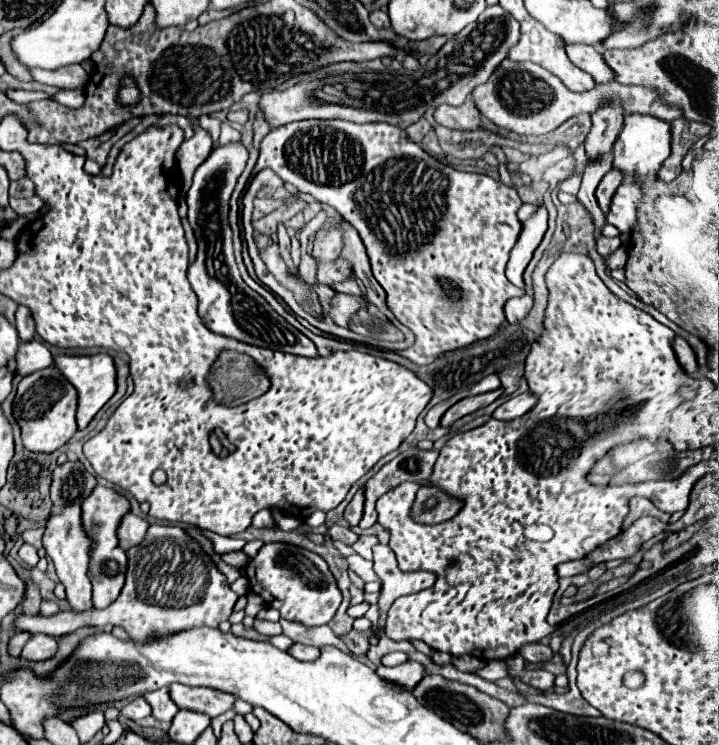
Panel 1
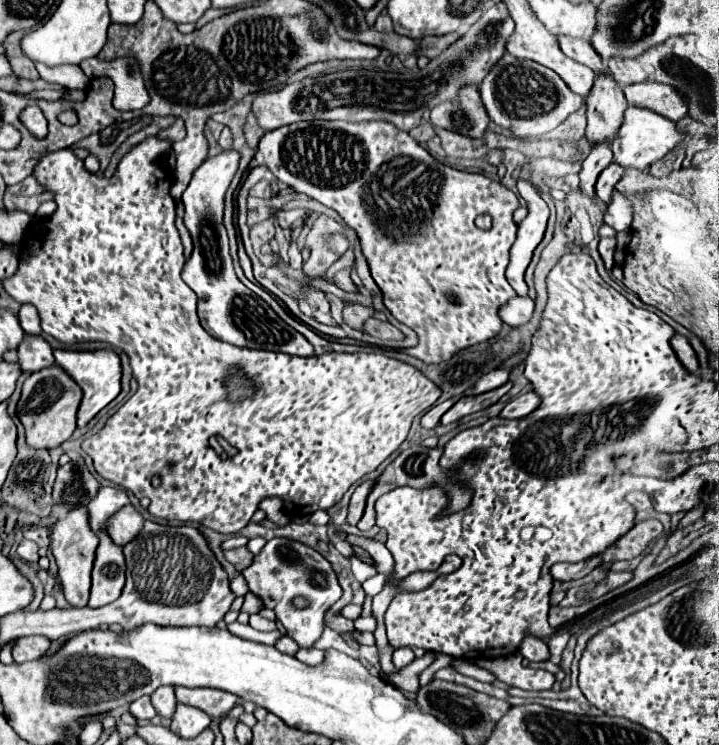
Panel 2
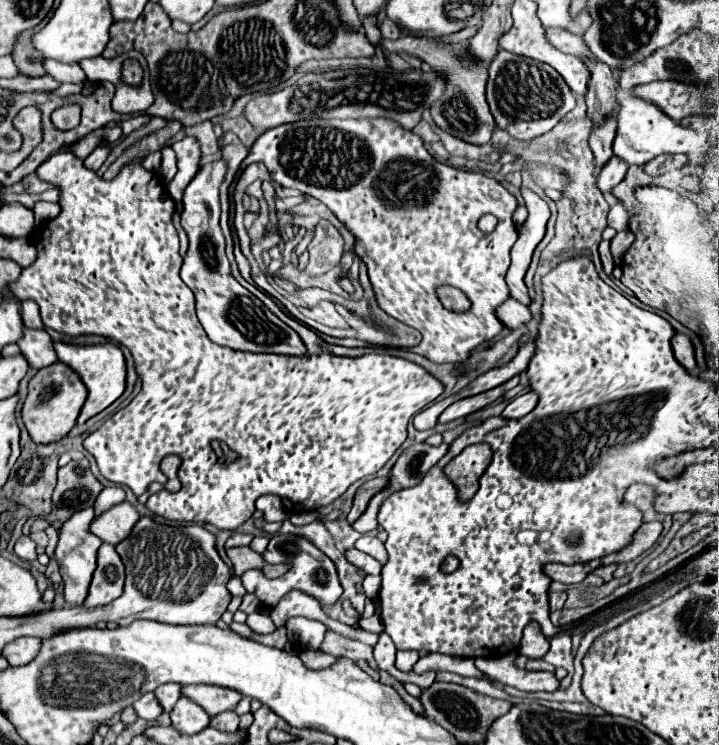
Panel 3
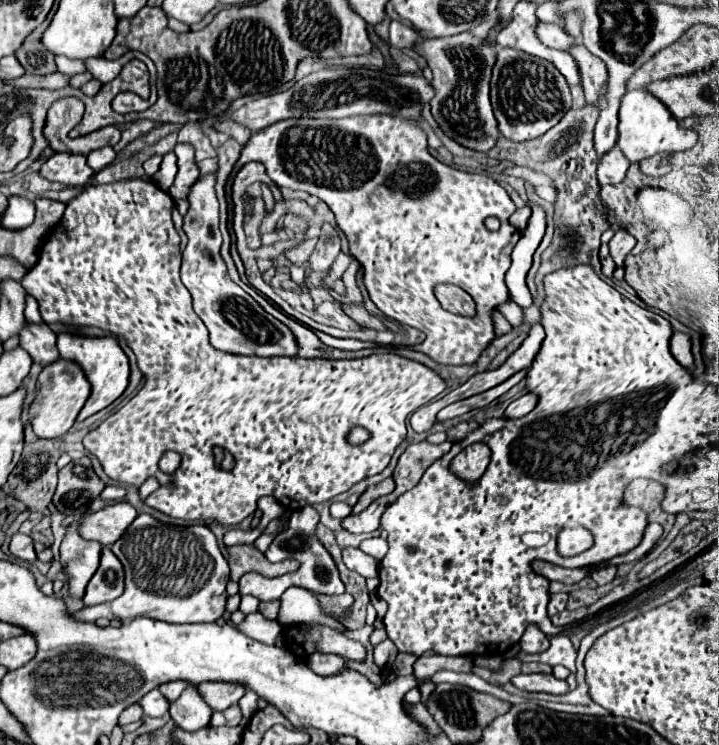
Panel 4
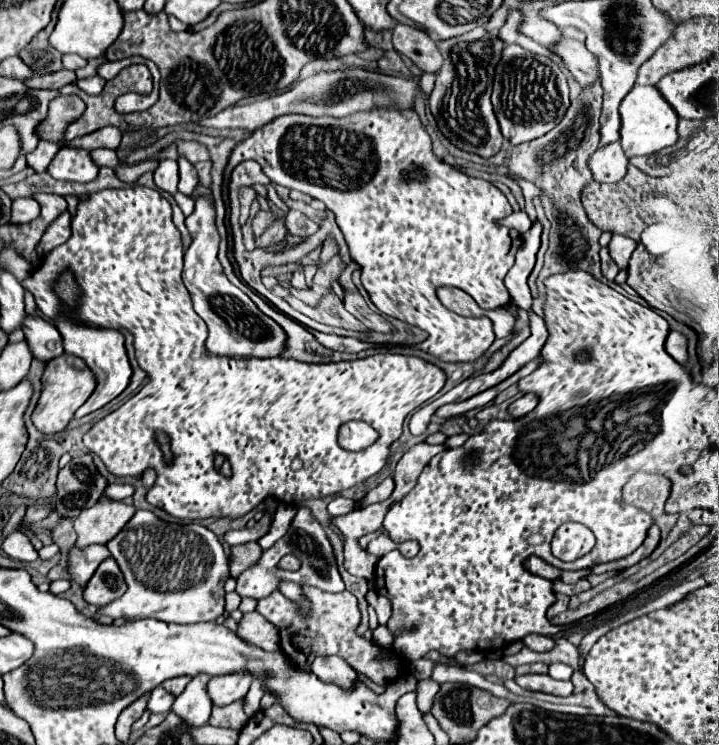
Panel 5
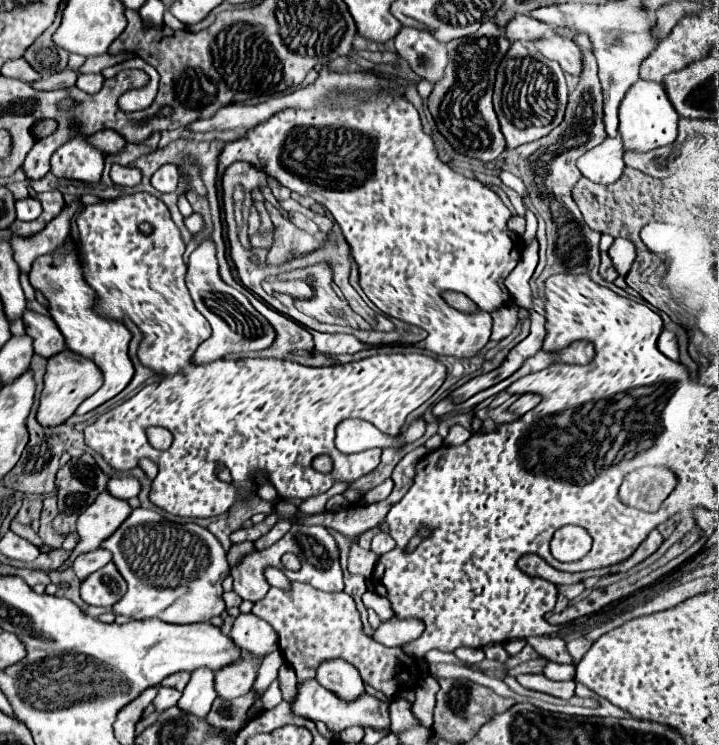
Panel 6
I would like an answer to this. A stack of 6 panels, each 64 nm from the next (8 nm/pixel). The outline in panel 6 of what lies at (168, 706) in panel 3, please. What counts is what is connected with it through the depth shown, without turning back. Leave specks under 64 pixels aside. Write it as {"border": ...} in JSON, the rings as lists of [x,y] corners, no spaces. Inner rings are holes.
{"border":[[[178,672],[178,674],[172,674],[172,676],[164,678],[164,686],[176,688],[178,692],[182,692],[184,686],[188,684],[188,680],[190,680],[190,674],[188,674],[188,672]]]}

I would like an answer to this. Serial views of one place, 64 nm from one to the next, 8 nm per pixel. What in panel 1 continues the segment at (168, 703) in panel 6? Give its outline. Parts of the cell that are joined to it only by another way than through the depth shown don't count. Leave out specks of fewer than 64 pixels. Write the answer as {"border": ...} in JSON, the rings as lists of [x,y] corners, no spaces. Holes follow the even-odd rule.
{"border":[[[140,696],[140,698],[134,698],[132,702],[128,702],[122,710],[120,710],[120,720],[124,722],[124,720],[134,720],[134,722],[138,722],[138,720],[142,720],[142,718],[146,718],[146,716],[150,716],[150,704]]]}

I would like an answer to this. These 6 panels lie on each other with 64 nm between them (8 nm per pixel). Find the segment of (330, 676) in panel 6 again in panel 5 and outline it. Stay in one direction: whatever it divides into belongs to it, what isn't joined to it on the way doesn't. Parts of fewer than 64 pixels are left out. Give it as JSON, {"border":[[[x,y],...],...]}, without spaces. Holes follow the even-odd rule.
{"border":[[[320,656],[316,662],[312,662],[312,672],[320,680],[334,682],[342,688],[350,688],[358,678],[354,668],[348,666],[340,656]]]}

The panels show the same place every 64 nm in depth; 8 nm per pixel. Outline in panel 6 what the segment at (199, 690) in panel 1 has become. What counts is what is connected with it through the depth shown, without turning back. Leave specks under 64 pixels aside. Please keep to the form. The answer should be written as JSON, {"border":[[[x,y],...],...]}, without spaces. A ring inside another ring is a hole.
{"border":[[[252,654],[244,656],[244,660],[216,672],[214,688],[218,692],[218,698],[234,700],[236,696],[248,694],[256,680],[256,672],[258,672],[258,662],[256,662],[256,656],[252,656]]]}

